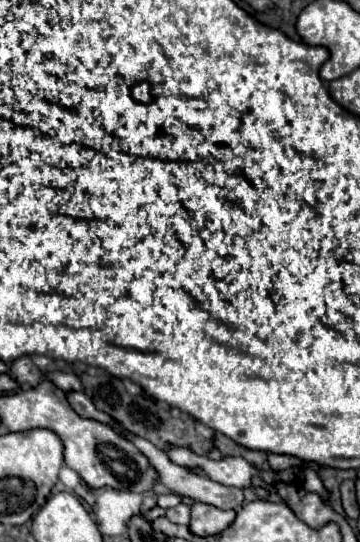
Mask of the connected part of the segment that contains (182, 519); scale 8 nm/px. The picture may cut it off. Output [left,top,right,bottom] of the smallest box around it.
[165,504,191,526]

